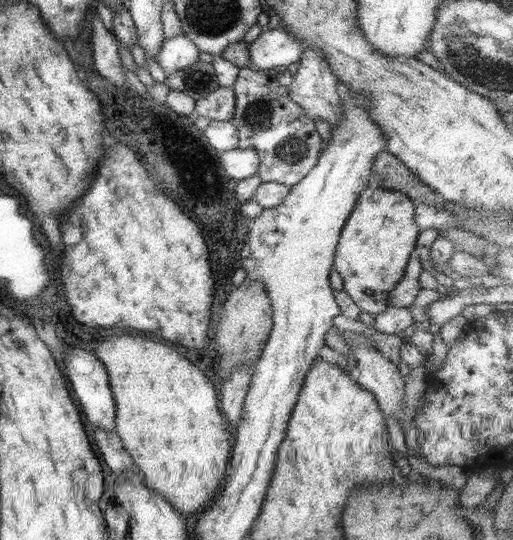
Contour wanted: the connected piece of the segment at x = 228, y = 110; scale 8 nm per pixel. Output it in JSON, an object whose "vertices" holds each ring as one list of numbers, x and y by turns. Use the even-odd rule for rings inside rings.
{"vertices":[[219,86,196,100,194,111,210,120,231,122,236,110,236,97,231,87]]}

